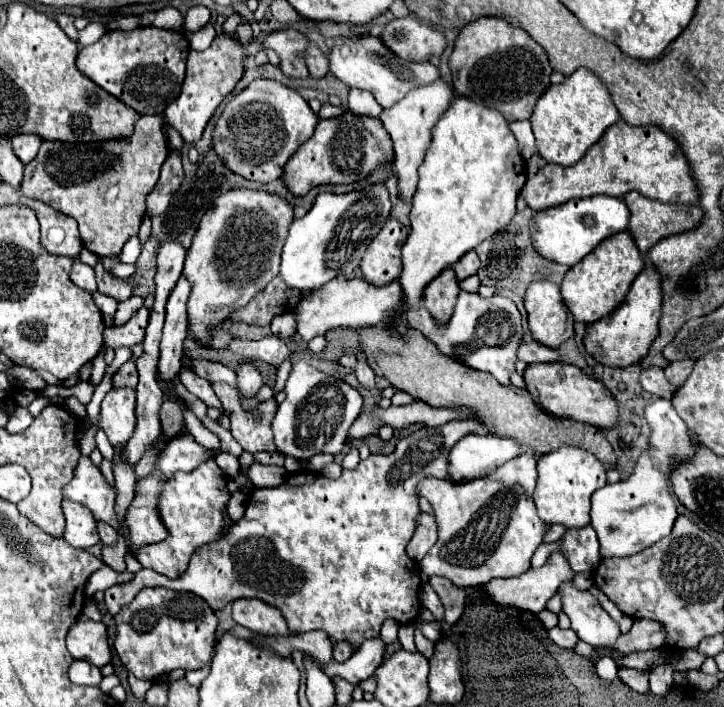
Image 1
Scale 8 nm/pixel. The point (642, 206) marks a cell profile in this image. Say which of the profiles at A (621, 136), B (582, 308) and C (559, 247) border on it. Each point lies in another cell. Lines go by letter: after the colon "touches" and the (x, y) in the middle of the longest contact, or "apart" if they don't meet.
A: touches (659, 199)
B: touches (635, 242)
C: touches (628, 211)

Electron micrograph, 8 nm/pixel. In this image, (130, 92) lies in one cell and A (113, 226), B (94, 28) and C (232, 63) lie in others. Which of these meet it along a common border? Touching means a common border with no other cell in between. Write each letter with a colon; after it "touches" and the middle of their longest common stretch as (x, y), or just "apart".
A: touches (152, 114)
B: touches (95, 41)
C: touches (181, 85)

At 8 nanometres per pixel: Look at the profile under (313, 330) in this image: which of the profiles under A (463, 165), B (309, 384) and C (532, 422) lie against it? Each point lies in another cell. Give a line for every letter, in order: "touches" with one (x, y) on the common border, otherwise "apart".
A: touches (401, 294)
B: apart
C: touches (370, 326)

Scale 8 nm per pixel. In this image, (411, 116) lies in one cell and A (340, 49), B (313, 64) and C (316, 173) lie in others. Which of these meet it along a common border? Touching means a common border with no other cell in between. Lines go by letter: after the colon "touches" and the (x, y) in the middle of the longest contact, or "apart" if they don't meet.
A: touches (410, 90)
B: apart
C: touches (390, 139)

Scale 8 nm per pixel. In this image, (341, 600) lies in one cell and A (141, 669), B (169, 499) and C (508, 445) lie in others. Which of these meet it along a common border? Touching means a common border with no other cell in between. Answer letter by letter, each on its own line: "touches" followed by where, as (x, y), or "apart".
A: touches (170, 589)
B: touches (188, 562)
C: touches (450, 450)

